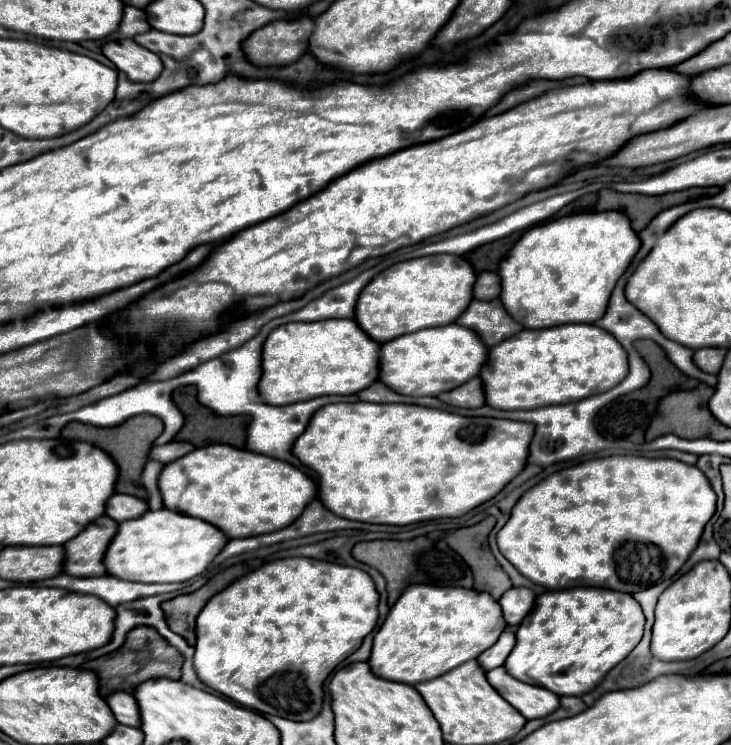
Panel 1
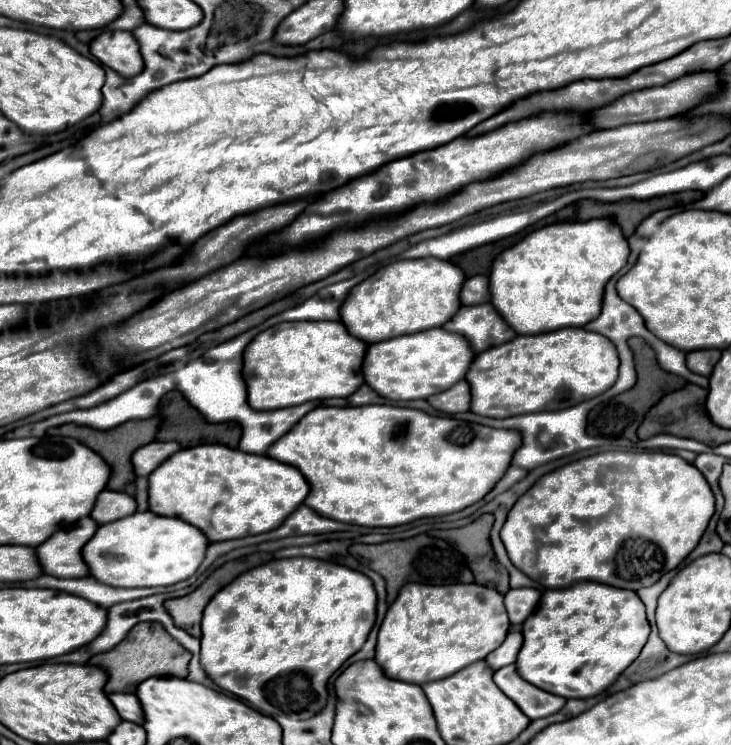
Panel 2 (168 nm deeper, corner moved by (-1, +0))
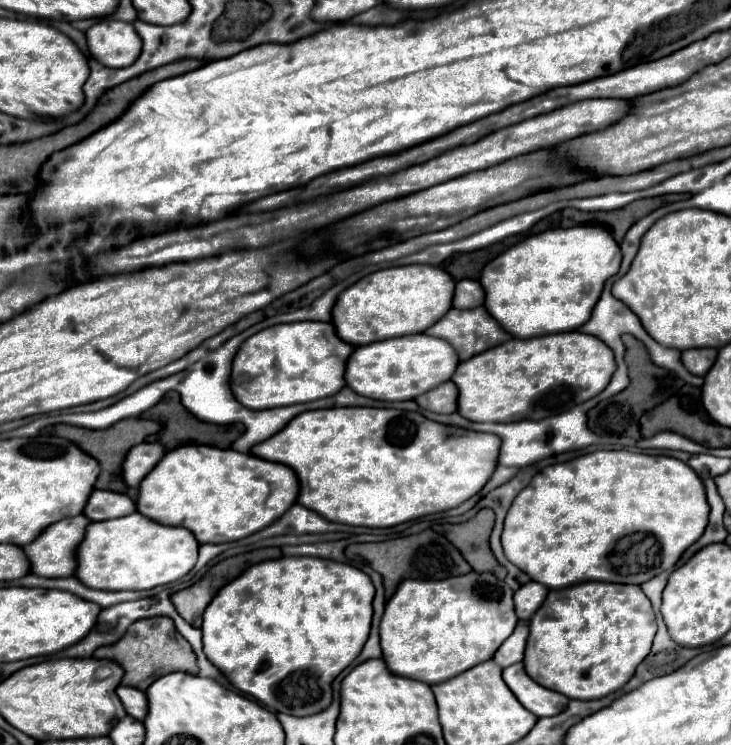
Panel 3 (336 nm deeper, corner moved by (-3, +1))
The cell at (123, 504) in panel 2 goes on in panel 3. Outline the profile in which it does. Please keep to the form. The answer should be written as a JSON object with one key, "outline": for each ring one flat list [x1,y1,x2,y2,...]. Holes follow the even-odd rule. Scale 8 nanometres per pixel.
{"outline":[[100,489,92,491,84,507,84,515,90,521,108,521,116,517,126,517,134,511,136,511,136,505,128,495,114,493,114,491,100,491]]}

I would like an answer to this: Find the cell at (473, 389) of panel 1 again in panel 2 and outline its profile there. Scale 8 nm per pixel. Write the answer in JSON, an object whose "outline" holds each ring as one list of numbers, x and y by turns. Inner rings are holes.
{"outline":[[460,380,452,388,428,398,428,404,444,414,468,412,470,410,470,386,466,380]]}

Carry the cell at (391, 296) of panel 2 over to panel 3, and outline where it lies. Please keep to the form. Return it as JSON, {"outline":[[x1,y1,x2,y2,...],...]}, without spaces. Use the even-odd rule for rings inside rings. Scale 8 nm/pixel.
{"outline":[[402,265,388,267,362,277,340,293,334,309,332,323,338,337,350,341,350,345,368,345,374,341,424,333,446,309,452,307,454,285,450,273,434,265]]}

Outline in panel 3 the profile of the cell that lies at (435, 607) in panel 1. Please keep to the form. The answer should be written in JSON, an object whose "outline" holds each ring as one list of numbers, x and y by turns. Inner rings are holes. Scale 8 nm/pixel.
{"outline":[[468,573,448,579,404,579,394,597,386,603,384,617,380,621,380,645,384,661,396,675,416,679,428,685,448,681,458,673,484,663,494,657,498,647,514,631,518,617,514,613,512,589,498,581,492,573]]}

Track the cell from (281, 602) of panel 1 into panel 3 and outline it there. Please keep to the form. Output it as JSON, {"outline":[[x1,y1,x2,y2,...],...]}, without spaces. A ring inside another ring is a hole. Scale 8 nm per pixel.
{"outline":[[280,557,280,559,272,559,272,561,262,561,256,563,252,567,248,567,240,577,236,577,234,581,230,581,228,585,224,585,216,597,212,599,212,603,206,607,204,611,204,623,202,623,202,641,204,641,204,653,210,659,212,665,216,665,228,679,230,683,252,695,254,699,258,699,260,703,264,703,268,709,274,709,278,713,288,713,288,715,296,715,296,717,306,717,306,715,314,715,320,713,322,709,326,709,332,701,332,681,360,655,364,643,368,641,368,633,370,633,370,621,372,621,372,599,374,599,374,585,370,581,370,577,346,563,338,563,338,561,330,561,330,559,320,559,320,557]]}

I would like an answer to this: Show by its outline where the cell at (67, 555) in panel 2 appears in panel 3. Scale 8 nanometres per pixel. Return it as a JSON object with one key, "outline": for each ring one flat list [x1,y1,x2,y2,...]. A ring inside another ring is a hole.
{"outline":[[76,515,50,525,38,541,24,547,32,573,40,577,72,577,76,573,76,549,86,535,90,519]]}

